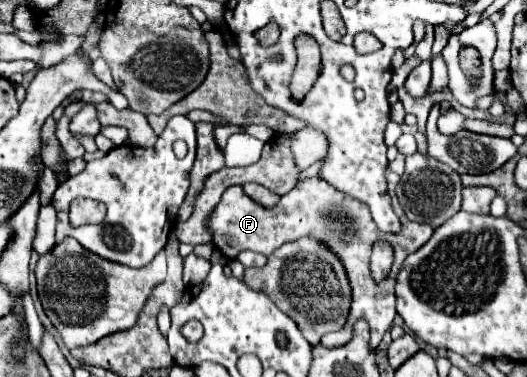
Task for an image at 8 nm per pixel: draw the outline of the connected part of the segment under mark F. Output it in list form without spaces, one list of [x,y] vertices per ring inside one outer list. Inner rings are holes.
[[[390,169],[386,171],[386,183],[388,183],[388,195],[392,197],[392,209],[394,213],[400,217],[402,229],[400,233],[382,233],[378,231],[378,227],[372,221],[372,215],[368,211],[368,205],[360,203],[358,199],[352,199],[350,195],[342,195],[338,193],[334,187],[330,187],[324,179],[320,177],[308,177],[302,183],[298,183],[294,189],[286,195],[280,197],[279,204],[275,209],[262,207],[260,203],[254,203],[240,185],[232,185],[228,187],[228,191],[222,195],[222,201],[218,203],[218,207],[214,209],[212,217],[210,217],[210,229],[214,233],[214,243],[218,247],[218,251],[226,257],[226,259],[236,259],[240,251],[258,251],[262,255],[272,255],[278,247],[282,247],[284,243],[302,239],[302,237],[312,237],[324,245],[328,245],[334,255],[342,261],[344,271],[348,271],[348,281],[352,287],[352,305],[350,305],[350,315],[348,321],[344,325],[342,331],[338,333],[328,333],[322,337],[322,343],[326,347],[340,347],[346,345],[350,335],[352,335],[352,325],[356,319],[364,317],[370,323],[372,329],[372,339],[370,339],[370,351],[376,351],[382,335],[392,327],[392,321],[396,317],[396,297],[394,297],[394,285],[396,285],[396,275],[402,267],[402,261],[406,259],[408,253],[414,253],[416,249],[420,249],[420,245],[424,245],[430,235],[432,235],[432,227],[426,223],[412,223],[406,219],[396,195],[394,195],[394,187],[400,181],[400,175],[392,173]],[[378,239],[386,239],[392,247],[394,247],[394,265],[390,271],[390,277],[384,279],[382,283],[374,283],[370,277],[370,253],[372,253],[372,245]]]

